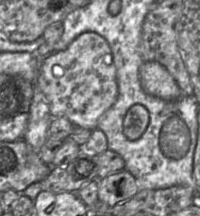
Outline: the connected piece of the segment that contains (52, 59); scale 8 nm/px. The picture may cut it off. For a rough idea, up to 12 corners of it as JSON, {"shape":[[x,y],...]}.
{"shape":[[85,32],[41,60],[53,119],[94,130],[118,96],[108,42]]}

